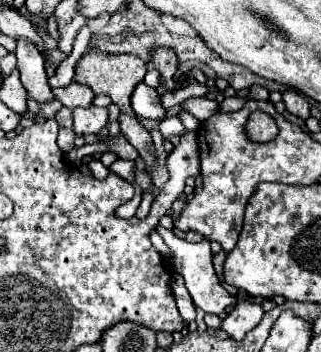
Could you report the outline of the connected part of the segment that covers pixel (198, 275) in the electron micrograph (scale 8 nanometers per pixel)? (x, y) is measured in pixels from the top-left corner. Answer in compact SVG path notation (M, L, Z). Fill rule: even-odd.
M161 225L157 227L157 233L163 237L163 241L167 243L167 247L173 251L173 265L175 265L175 271L185 279L185 287L189 289L191 297L193 297L193 303L197 309L205 311L205 313L223 313L225 309L233 305L237 299L233 295L229 295L225 291L225 287L221 285L215 269L213 269L213 255L211 255L211 249L209 249L209 241L201 241L201 243L187 243L185 239L179 239L173 231L169 229L163 229Z

